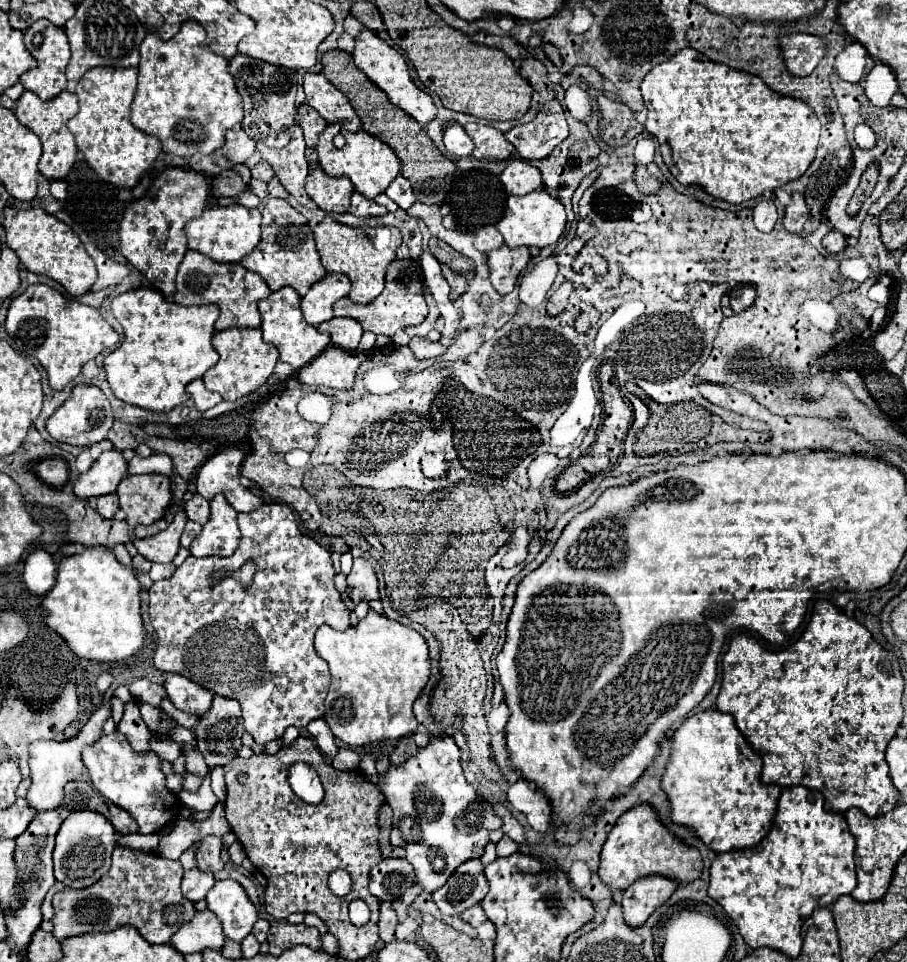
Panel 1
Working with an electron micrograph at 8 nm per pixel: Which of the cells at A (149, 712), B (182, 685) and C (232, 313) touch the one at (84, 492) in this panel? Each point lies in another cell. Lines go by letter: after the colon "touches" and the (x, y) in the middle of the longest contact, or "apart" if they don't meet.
A: apart
B: apart
C: apart

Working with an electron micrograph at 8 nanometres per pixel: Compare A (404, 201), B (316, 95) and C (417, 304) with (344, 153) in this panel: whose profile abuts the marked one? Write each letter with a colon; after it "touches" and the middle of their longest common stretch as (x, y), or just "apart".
A: touches (390, 182)
B: touches (344, 128)
C: apart

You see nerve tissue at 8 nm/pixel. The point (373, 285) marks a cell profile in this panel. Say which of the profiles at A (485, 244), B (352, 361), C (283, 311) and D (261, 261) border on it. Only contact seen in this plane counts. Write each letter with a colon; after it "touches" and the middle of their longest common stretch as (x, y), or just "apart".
A: apart
B: apart
C: apart
D: touches (317, 251)

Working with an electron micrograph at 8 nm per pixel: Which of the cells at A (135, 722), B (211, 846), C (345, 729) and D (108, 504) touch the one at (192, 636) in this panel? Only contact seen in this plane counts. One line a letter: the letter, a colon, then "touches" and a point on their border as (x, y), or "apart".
A: apart
B: apart
C: touches (325, 659)
D: apart

